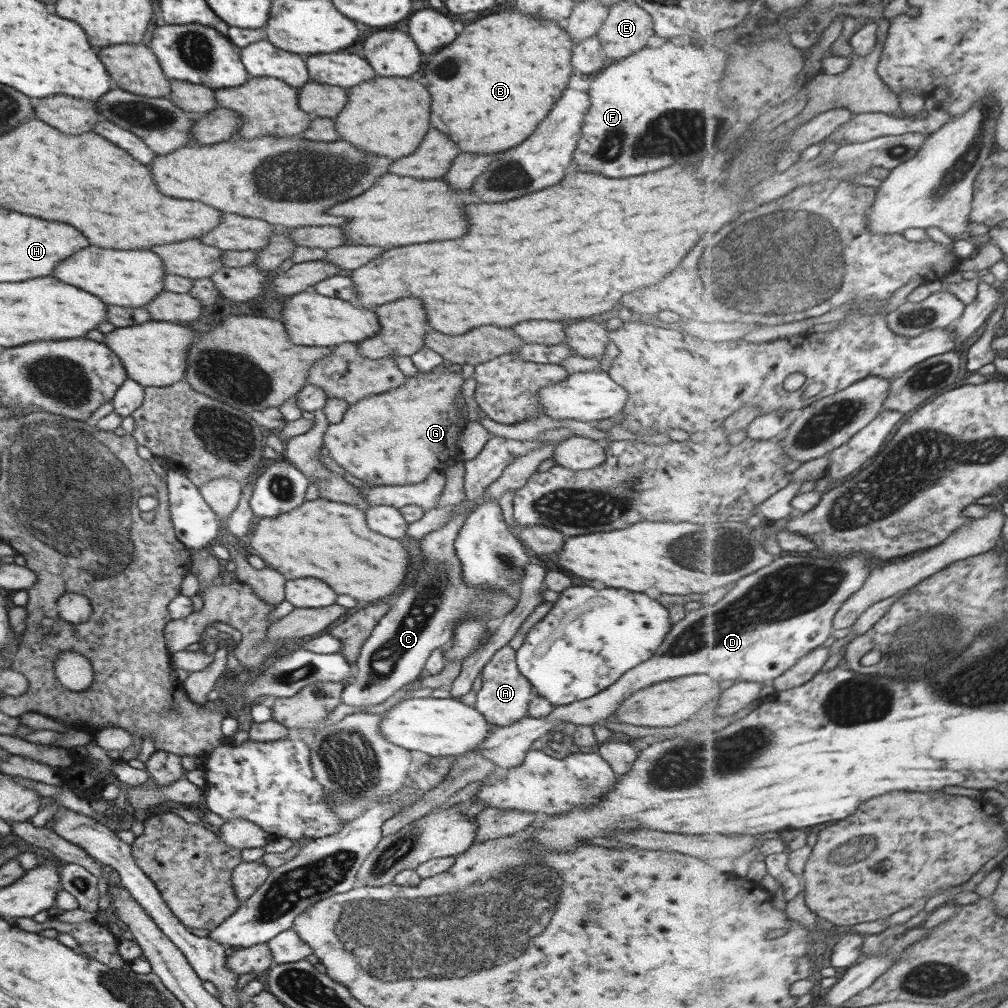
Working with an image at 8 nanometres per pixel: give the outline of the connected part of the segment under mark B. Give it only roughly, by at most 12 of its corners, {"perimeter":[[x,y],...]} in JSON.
{"perimeter":[[475,20],[425,64],[461,152],[524,141],[566,88],[560,22]]}

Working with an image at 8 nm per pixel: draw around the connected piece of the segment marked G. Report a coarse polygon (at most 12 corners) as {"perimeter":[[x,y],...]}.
{"perimeter":[[461,373],[348,405],[321,451],[374,486],[424,482],[458,455]]}

